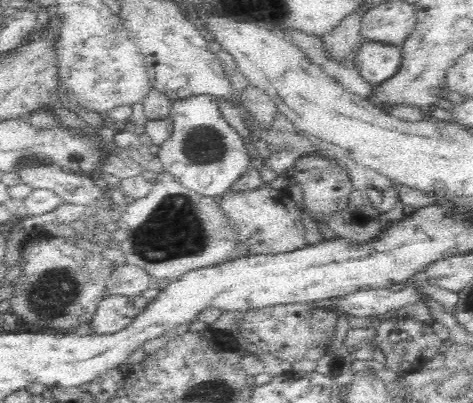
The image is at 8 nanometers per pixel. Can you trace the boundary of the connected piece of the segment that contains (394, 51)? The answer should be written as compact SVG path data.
M360 43L358 51L352 55L360 75L370 84L378 86L392 79L402 65L400 47L381 43Z

